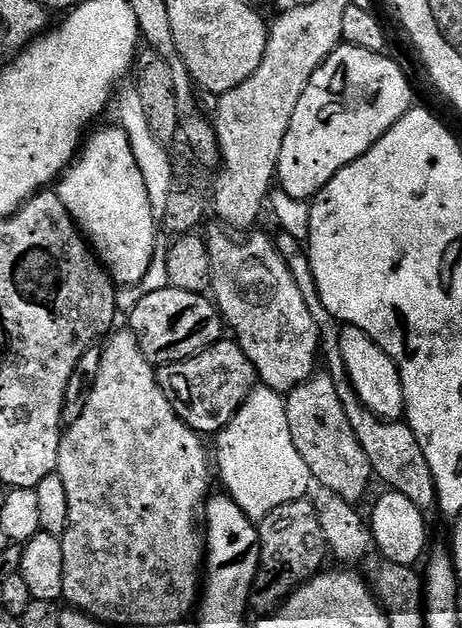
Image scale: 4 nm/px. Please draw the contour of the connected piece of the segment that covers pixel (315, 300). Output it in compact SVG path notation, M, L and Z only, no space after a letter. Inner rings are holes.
M280 231L278 235L274 237L275 249L283 255L283 261L289 266L289 274L293 274L293 282L297 282L297 290L301 290L301 298L305 298L305 306L309 306L309 314L313 314L313 322L319 331L321 356L324 361L327 359L325 371L333 378L333 386L337 386L337 398L345 410L345 418L349 418L349 426L353 426L357 442L361 442L361 450L365 450L365 458L369 458L374 479L378 483L380 480L387 484L383 486L390 491L399 492L409 498L409 502L419 508L425 520L434 521L433 518L436 519L438 513L439 495L433 482L433 474L429 470L429 462L425 462L425 454L421 451L421 442L417 442L413 430L406 422L383 420L363 405L345 370L345 358L341 358L337 321L321 302L321 294L313 278L311 257L307 255L300 237L291 236L284 231Z

